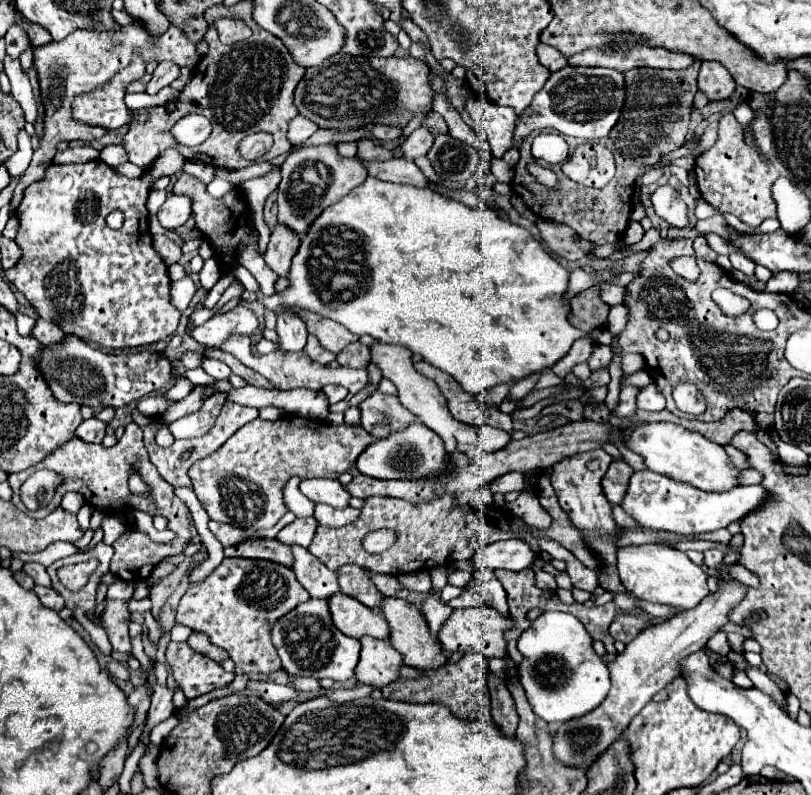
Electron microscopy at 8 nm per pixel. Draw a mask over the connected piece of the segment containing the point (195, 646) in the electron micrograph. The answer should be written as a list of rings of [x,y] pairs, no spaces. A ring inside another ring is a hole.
[[[192,632],[192,636],[188,638],[188,644],[192,646],[192,650],[196,650],[196,652],[200,652],[200,654],[204,654],[204,656],[208,656],[208,658],[216,660],[216,662],[220,662],[220,660],[228,658],[228,656],[226,656],[226,652],[224,652],[224,650],[220,650],[220,648],[216,648],[216,646],[212,646],[212,644],[206,640],[206,636],[204,636],[204,634]]]

